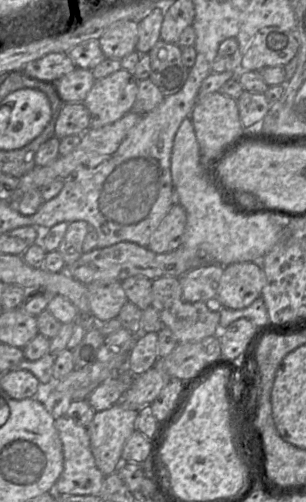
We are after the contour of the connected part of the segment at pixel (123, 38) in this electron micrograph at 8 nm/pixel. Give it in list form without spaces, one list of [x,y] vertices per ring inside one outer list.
[[[119,21],[110,26],[99,38],[106,58],[121,60],[136,50],[139,23]]]

